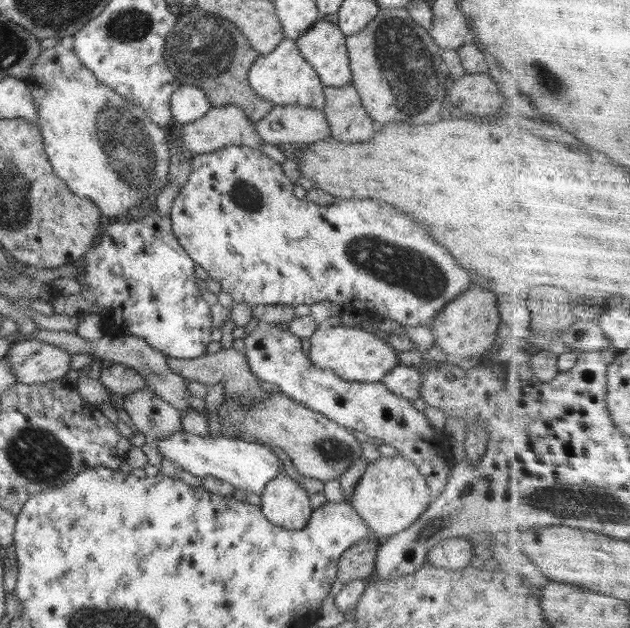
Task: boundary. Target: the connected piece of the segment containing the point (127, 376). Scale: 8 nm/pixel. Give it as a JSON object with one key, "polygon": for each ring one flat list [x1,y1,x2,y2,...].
{"polygon":[[113,362,106,363,101,367,99,381,109,391,122,396,145,387,143,377,140,377,139,373,120,363]]}

